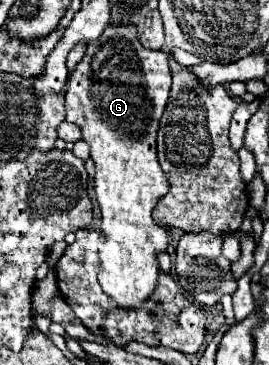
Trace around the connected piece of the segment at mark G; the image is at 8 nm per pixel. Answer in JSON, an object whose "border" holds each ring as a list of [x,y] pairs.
{"border":[[[109,25],[97,41],[87,45],[85,59],[75,67],[69,81],[69,91],[65,95],[65,121],[75,123],[83,131],[83,139],[91,147],[91,159],[95,161],[95,195],[103,213],[103,245],[99,249],[101,257],[101,271],[99,283],[103,291],[121,305],[139,307],[143,305],[157,285],[157,251],[167,249],[167,231],[159,227],[151,211],[157,201],[169,191],[167,175],[163,173],[157,161],[157,127],[161,113],[169,99],[171,89],[171,71],[169,71],[169,57],[165,51],[151,51],[145,49],[139,39],[135,27],[113,27]]]}

